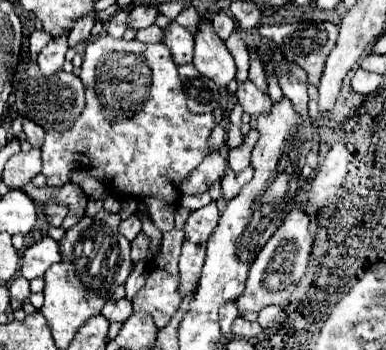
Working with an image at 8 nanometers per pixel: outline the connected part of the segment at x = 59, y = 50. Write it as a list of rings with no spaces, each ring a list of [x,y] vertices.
[[[67,31],[59,37],[53,37],[43,51],[37,57],[37,65],[43,71],[43,75],[55,75],[57,71],[61,71],[63,63],[65,63],[65,53],[67,53]]]

